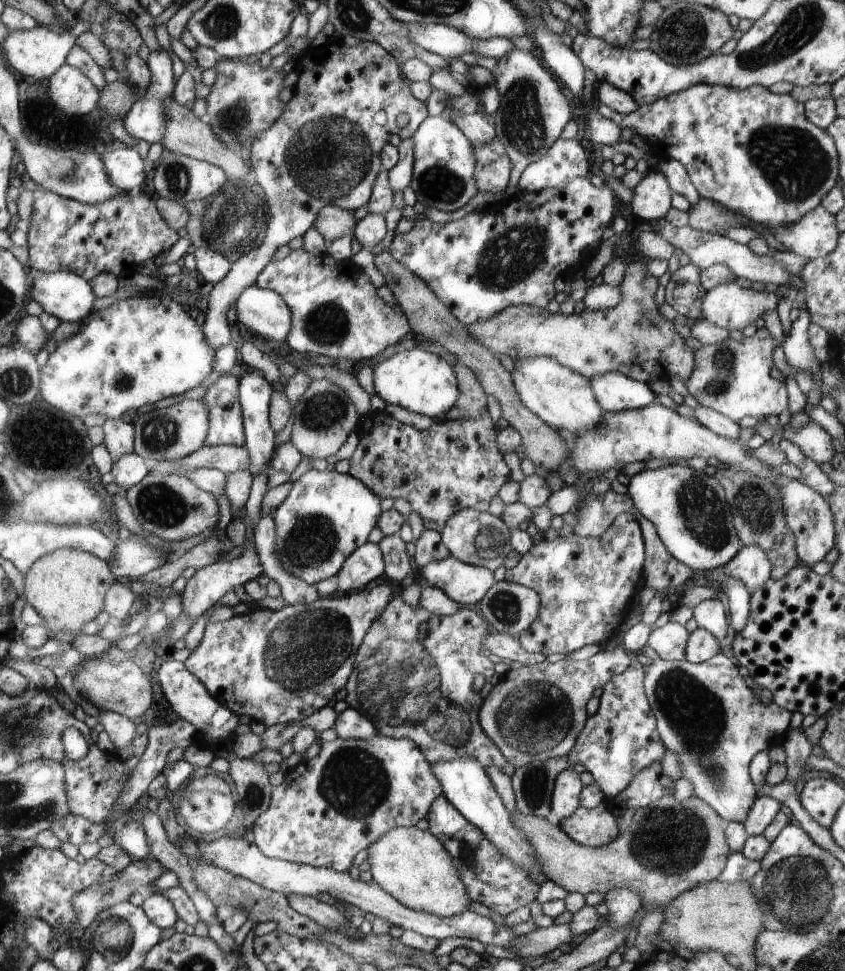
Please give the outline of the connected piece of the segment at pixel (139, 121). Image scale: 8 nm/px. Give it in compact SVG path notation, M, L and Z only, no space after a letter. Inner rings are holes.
M165 49L151 51L146 64L152 72L152 80L143 98L134 103L132 108L124 116L124 130L138 140L146 140L148 144L160 143L165 131L167 113L163 111L163 106L168 99L173 99L175 88L174 74L172 73L172 56Z

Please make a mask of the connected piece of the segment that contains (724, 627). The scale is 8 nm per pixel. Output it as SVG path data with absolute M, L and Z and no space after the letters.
M708 599L693 608L693 617L699 627L716 635L719 641L724 642L728 636L728 612L719 599Z

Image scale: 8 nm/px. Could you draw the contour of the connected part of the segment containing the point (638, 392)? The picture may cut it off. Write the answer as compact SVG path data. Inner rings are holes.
M614 371L596 377L590 384L606 413L644 408L656 396L644 381L635 381Z

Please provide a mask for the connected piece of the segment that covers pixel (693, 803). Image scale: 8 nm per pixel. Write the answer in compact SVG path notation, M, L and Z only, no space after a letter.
M666 795L654 802L651 805L639 808L633 815L633 821L626 827L626 830L620 829L620 821L617 816L610 810L608 804L602 802L593 809L586 807L578 807L577 811L568 818L564 819L560 825L554 825L547 817L537 817L534 815L525 815L520 812L511 813L515 826L518 827L533 844L537 850L537 859L547 874L549 880L553 880L558 886L562 886L565 890L570 892L580 892L580 894L587 895L588 893L602 893L605 895L609 890L616 887L626 887L635 893L639 893L642 905L655 905L659 909L664 908L668 903L672 903L678 895L684 894L686 891L692 890L694 887L702 883L709 883L721 876L721 872L725 870L725 864L732 852L729 848L728 838L725 836L725 826L728 824L706 801L700 800L696 797L689 797L679 801L674 795Z

